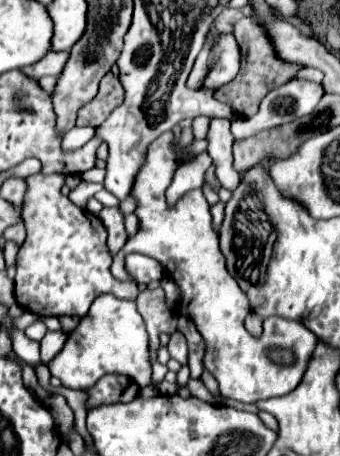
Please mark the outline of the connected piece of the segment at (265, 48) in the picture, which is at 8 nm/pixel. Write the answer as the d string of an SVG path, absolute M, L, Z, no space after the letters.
M244 17L240 21L234 23L234 31L232 35L238 41L240 53L242 53L242 63L240 63L240 73L224 87L214 91L214 97L222 103L228 103L232 109L236 109L238 115L250 117L258 111L260 101L266 97L268 91L284 85L286 81L290 81L298 69L302 69L300 65L286 65L284 61L280 61L272 49L272 43L268 41L264 29L260 29L260 25L256 23L256 19L252 17Z

